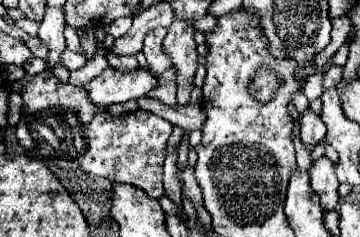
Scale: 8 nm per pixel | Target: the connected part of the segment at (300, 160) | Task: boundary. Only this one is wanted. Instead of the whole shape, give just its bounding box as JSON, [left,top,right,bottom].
[293,120,313,172]

